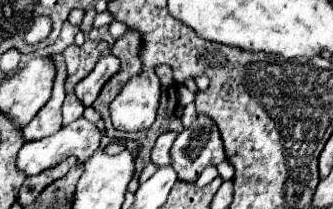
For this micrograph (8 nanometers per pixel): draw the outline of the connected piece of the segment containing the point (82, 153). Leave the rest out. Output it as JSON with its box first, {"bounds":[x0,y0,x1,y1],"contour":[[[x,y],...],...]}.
{"bounds":[17,117,101,175],"contour":[[[79,117],[77,121],[61,127],[55,135],[47,137],[47,139],[35,139],[33,143],[25,143],[19,149],[17,155],[17,167],[25,173],[25,175],[37,175],[39,171],[45,171],[49,167],[55,167],[59,161],[63,161],[69,155],[75,155],[79,161],[85,161],[93,155],[93,151],[101,149],[101,131],[97,129],[95,123],[87,121],[85,117]]]}

